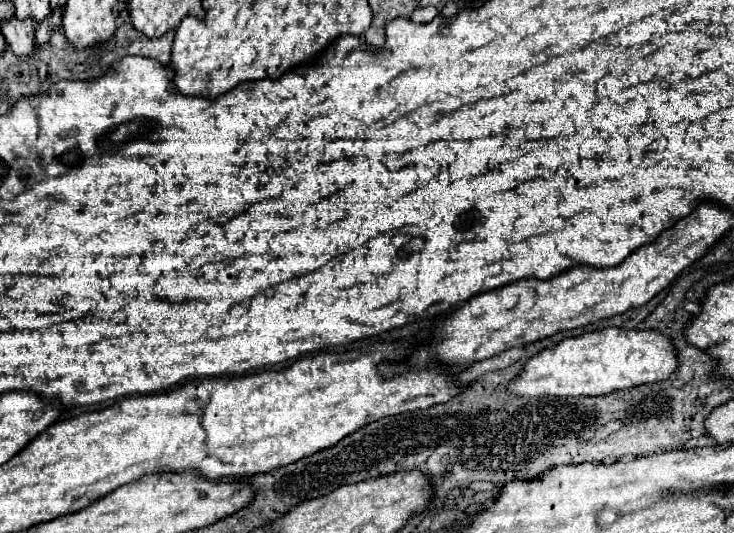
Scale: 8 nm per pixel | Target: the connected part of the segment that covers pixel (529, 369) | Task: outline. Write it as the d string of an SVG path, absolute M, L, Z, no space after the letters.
M603 328L565 338L557 346L533 356L515 382L509 384L509 392L517 396L601 396L665 380L675 370L677 352L669 336L657 330Z

